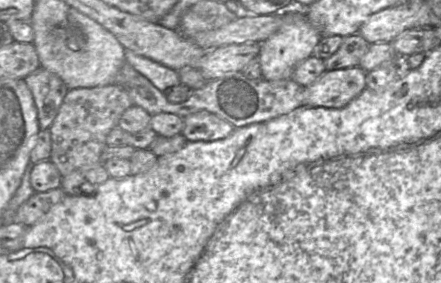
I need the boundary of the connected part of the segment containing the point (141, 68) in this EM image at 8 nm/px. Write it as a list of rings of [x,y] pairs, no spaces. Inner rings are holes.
[[[125,49],[125,59],[162,92],[168,87],[181,84],[177,71],[149,58],[137,55],[129,49]]]

